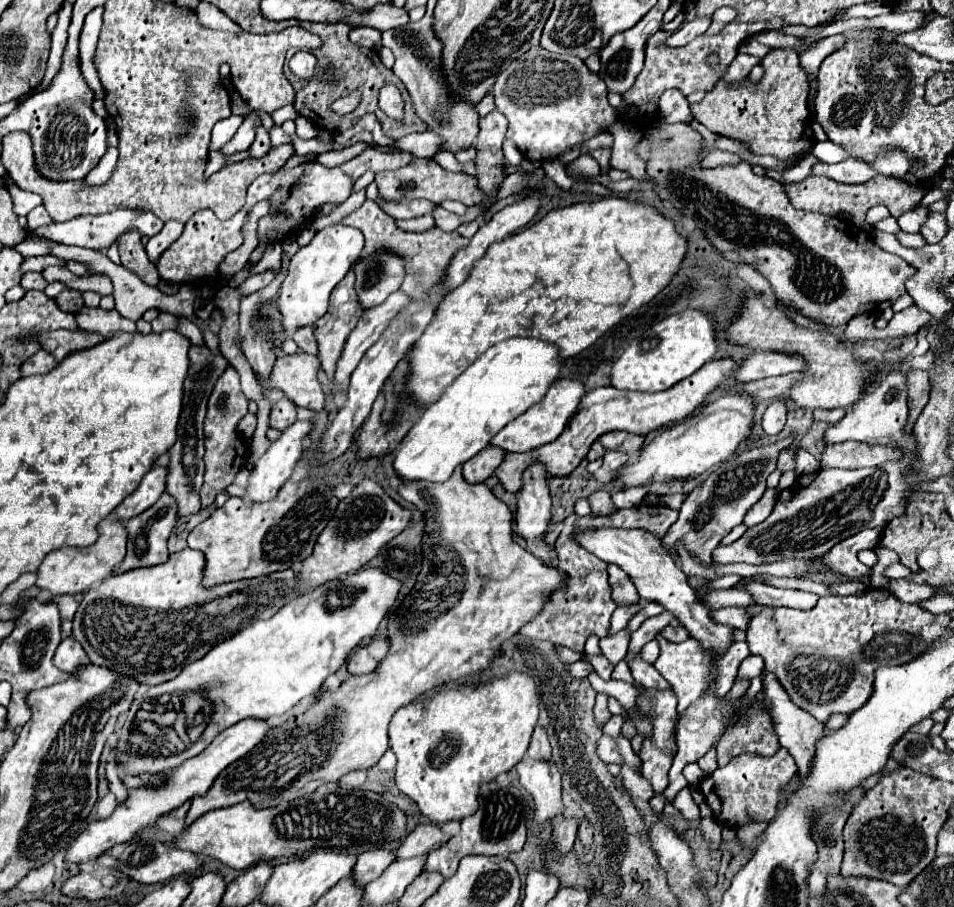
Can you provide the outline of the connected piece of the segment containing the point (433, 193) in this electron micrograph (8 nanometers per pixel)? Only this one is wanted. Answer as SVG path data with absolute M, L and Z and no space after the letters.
M414 159L408 167L402 167L396 171L380 171L376 173L376 185L382 199L396 201L396 203L402 199L428 199L440 205L446 199L454 199L466 205L478 205L484 199L472 175L444 171L434 159Z

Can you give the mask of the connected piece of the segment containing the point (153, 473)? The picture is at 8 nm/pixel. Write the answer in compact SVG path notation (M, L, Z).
M152 467L142 483L138 485L138 489L134 493L130 493L116 509L116 517L122 521L128 521L132 517L136 517L138 513L146 511L148 507L152 507L152 503L164 493L166 487L166 467Z

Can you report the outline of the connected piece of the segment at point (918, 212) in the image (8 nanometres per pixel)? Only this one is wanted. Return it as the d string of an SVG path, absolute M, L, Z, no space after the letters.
M916 207L914 211L906 211L897 221L902 231L907 233L918 233L926 219L928 219L928 209Z

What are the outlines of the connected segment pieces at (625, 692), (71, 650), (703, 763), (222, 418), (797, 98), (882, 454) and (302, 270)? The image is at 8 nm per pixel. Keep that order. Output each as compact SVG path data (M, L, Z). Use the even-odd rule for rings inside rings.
M592 671L587 679L596 692L616 698L627 711L635 707L639 691L633 684L613 679L604 681L595 671Z
M68 637L58 645L56 655L54 655L54 665L58 669L74 673L74 671L78 671L78 667L88 665L88 663L90 663L90 659L86 659L86 653L82 651L82 645L76 639Z
M711 747L711 749L698 760L698 765L706 776L718 768L715 747Z
M232 365L226 367L226 371L220 375L210 401L208 401L208 413L204 419L204 447L206 447L206 475L204 475L204 485L200 491L200 499L202 499L202 507L206 509L208 505L214 503L216 493L224 491L238 475L238 471L242 469L244 457L250 455L246 443L242 443L238 439L238 421L248 413L248 399L244 397L242 389L240 389L240 379L238 373Z
M772 49L762 59L762 67L766 73L758 85L750 79L742 83L718 81L714 91L706 93L702 101L690 105L692 117L704 123L714 133L748 143L750 149L758 155L774 155L778 159L788 159L796 153L810 151L814 145L814 133L810 129L808 119L810 85L806 73L800 67L798 53L790 49Z
M836 443L826 447L822 453L822 465L826 469L862 469L862 467L876 467L886 461L898 461L902 451L884 445L868 445L868 443Z
M334 223L326 229L320 229L306 247L300 247L290 261L288 277L282 283L276 299L282 313L282 325L288 333L302 325L314 325L326 313L330 291L342 281L352 263L360 257L362 249L362 233L356 227L344 227L344 223Z

